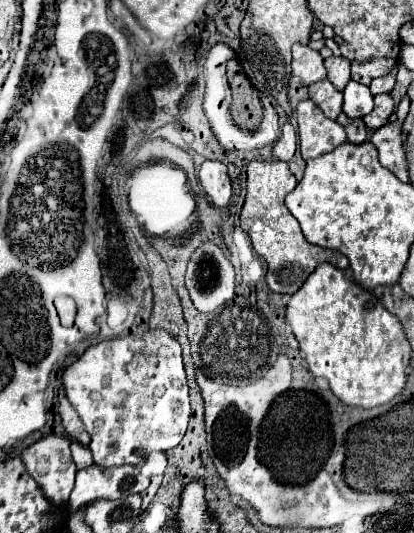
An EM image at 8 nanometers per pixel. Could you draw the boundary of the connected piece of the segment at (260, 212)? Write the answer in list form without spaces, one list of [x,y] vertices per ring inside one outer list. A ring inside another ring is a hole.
[[[251,161],[247,165],[247,199],[241,209],[239,221],[241,229],[251,237],[255,253],[259,253],[267,261],[267,285],[275,293],[289,293],[293,295],[295,291],[301,289],[305,279],[315,271],[317,265],[321,263],[331,263],[339,269],[349,267],[349,259],[333,249],[323,249],[317,245],[311,245],[297,219],[289,213],[285,207],[283,199],[287,193],[291,193],[297,185],[295,175],[289,171],[285,161]]]

